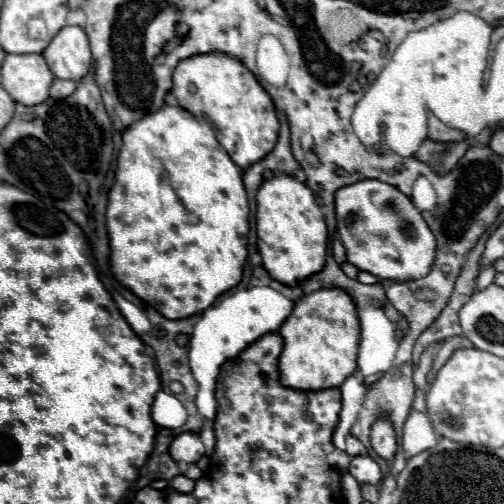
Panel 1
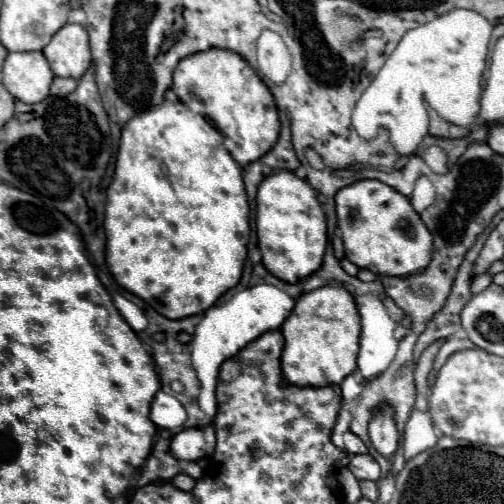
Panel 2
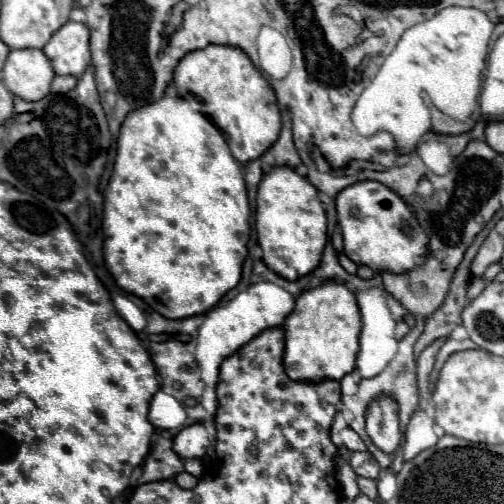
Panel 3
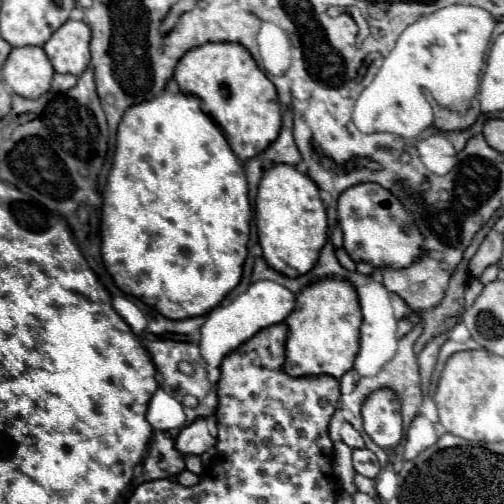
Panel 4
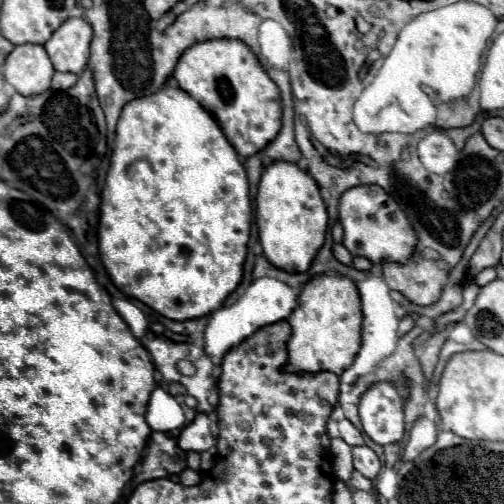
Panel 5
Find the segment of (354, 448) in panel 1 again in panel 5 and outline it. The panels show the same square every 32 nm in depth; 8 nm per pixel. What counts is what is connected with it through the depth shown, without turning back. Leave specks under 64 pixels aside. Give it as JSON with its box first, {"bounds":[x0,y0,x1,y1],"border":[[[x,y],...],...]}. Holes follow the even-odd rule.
{"bounds":[340,420,364,446],"border":[[[348,420],[340,422],[340,438],[350,446],[362,446],[364,444],[360,430],[356,430]]]}

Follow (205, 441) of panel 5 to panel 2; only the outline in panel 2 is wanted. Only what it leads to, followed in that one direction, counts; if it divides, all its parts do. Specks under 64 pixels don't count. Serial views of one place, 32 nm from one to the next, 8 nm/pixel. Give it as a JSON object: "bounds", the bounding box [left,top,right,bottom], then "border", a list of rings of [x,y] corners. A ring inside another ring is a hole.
{"bounds":[170,428,206,462],"border":[[[188,428],[180,434],[174,436],[170,444],[172,456],[180,462],[196,462],[206,454],[206,444],[204,444],[204,432],[196,428]]]}

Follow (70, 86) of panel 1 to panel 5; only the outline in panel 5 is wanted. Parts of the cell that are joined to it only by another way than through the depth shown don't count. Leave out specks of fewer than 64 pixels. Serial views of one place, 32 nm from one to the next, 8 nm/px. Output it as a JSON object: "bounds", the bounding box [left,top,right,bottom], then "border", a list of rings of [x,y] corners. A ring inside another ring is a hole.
{"bounds":[52,72,78,90],"border":[[[56,72],[52,78],[52,90],[68,90],[72,88],[72,84],[76,84],[78,76],[70,74],[70,72]]]}

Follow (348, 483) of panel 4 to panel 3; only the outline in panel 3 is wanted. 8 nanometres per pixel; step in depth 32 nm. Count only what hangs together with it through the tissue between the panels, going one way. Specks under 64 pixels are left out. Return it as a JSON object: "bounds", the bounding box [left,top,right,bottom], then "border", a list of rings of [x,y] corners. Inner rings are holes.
{"bounds":[336,448,360,502],"border":[[[340,448],[336,478],[338,478],[340,486],[342,486],[344,496],[346,496],[350,502],[354,502],[356,496],[360,496],[360,488],[358,488],[358,484],[356,484],[356,474],[354,474],[352,468],[350,468],[350,450],[346,450],[346,448]]]}

